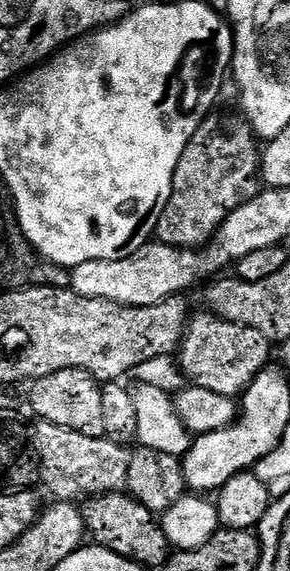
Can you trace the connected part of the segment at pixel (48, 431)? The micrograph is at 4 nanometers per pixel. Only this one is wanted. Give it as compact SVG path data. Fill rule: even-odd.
M38 420L36 424L32 434L41 464L41 481L54 498L77 503L100 493L122 492L128 486L130 450L126 446L117 445L106 436L83 435L50 421Z

